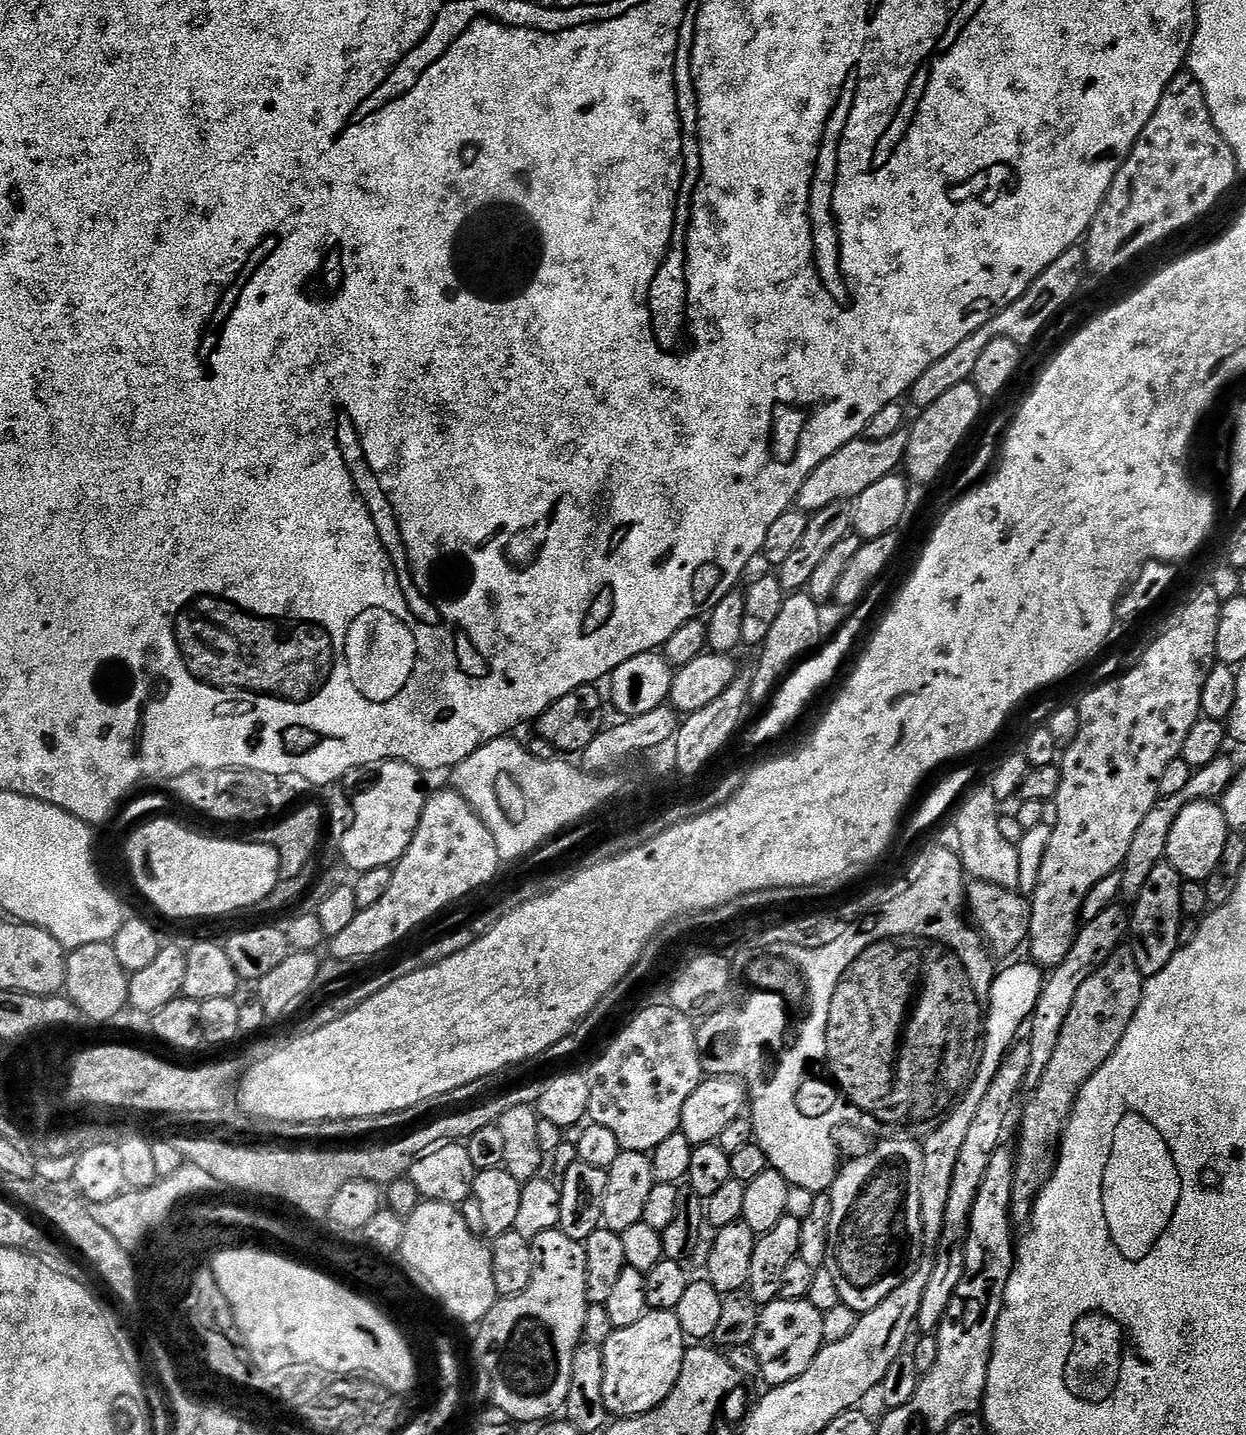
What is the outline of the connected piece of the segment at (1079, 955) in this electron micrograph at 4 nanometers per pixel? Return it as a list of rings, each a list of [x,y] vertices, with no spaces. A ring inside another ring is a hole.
[[[1120,906],[1102,910],[1098,918],[1087,921],[1077,931],[1074,946],[1070,946],[1070,954],[1066,954],[1064,961],[1047,973],[1044,989],[1038,998],[1038,1006],[1034,1013],[1035,1023],[1053,1024],[1053,1026],[1064,1024],[1066,1014],[1070,1014],[1070,1006],[1074,1006],[1074,994],[1078,994],[1078,986],[1082,986],[1082,982],[1086,982],[1090,973],[1095,972],[1108,961],[1110,954],[1125,943],[1129,932],[1129,913],[1123,912]]]

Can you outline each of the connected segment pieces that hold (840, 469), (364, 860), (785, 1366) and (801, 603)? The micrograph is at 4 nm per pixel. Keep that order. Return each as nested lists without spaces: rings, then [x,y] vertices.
[[[901,430],[881,441],[865,438],[851,440],[830,458],[826,458],[802,482],[802,490],[796,496],[795,507],[809,514],[822,510],[839,500],[853,501],[862,490],[874,486],[882,478],[893,475],[901,467],[904,452],[908,448],[908,432]]]
[[[387,760],[348,773],[342,787],[352,795],[352,821],[348,824],[348,832],[340,836],[339,859],[353,873],[387,868],[404,857],[424,809],[426,791],[420,779],[420,769],[400,760]]]
[[[771,1300],[759,1309],[757,1329],[750,1347],[758,1358],[760,1376],[765,1385],[775,1386],[794,1382],[798,1374],[806,1374],[810,1370],[810,1362],[814,1362],[825,1342],[822,1338],[822,1318],[824,1314],[806,1300]]]
[[[807,591],[785,595],[784,605],[778,614],[778,619],[774,621],[770,634],[766,634],[766,642],[759,649],[760,665],[757,666],[756,673],[751,673],[750,676],[752,685],[748,695],[753,705],[762,703],[769,695],[768,700],[777,685],[781,683],[785,673],[801,658],[807,657],[821,643],[820,612],[822,612],[821,605],[817,604],[816,599],[808,595]]]

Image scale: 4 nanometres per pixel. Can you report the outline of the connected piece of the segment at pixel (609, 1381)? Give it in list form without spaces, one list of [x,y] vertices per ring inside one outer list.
[[[649,1310],[645,1316],[638,1318],[638,1322],[634,1322],[634,1326],[615,1329],[602,1347],[602,1402],[606,1402],[606,1410],[616,1418],[641,1416],[657,1408],[668,1397],[670,1390],[674,1390],[682,1370],[686,1337],[675,1311]]]

